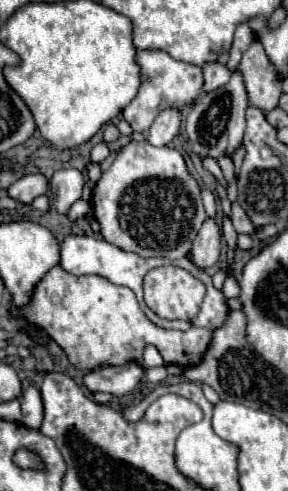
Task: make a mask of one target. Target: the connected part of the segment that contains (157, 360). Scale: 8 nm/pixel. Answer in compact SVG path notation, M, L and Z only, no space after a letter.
M146 346L142 364L144 364L144 368L150 368L150 366L164 366L164 360L162 360L160 352L158 352L154 346Z

